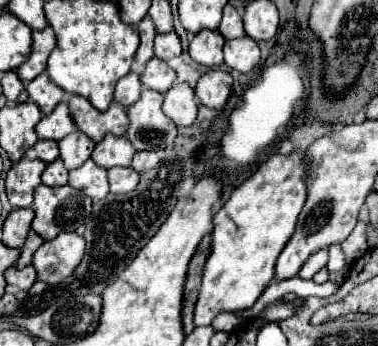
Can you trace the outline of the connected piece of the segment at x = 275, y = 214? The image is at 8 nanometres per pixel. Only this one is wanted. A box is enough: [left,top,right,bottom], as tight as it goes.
[195,155,305,325]

